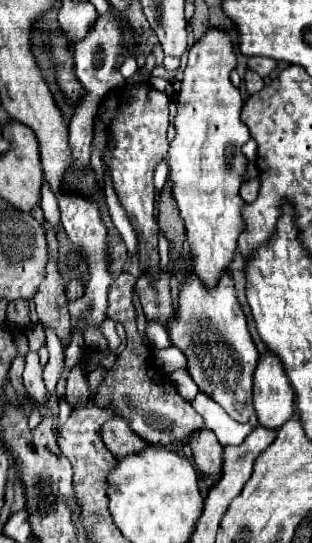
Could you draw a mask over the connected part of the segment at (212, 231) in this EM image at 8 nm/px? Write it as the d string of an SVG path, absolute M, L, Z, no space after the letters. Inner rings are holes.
M208 29L208 33L198 43L194 43L188 55L188 65L184 69L182 89L178 93L178 111L174 119L176 137L170 143L170 151L168 151L170 181L174 183L174 197L180 207L180 215L184 219L184 227L188 233L194 271L208 287L212 287L218 281L218 277L224 271L228 271L228 265L232 263L232 257L234 257L238 233L242 233L240 211L244 201L240 199L238 189L242 185L242 173L246 171L246 159L240 149L250 139L250 131L240 121L240 111L244 105L242 95L230 83L230 77L228 77L234 67L236 67L236 53L226 33L218 29Z

